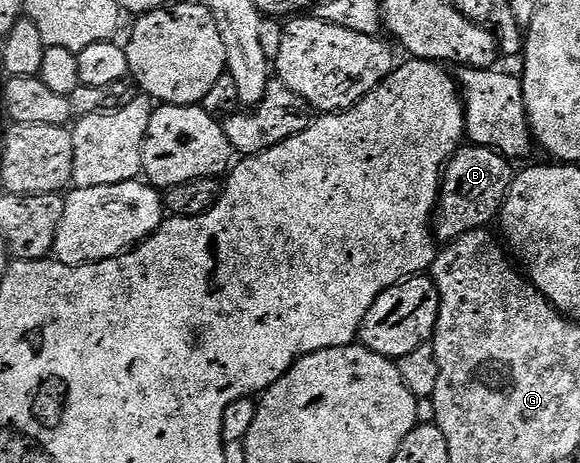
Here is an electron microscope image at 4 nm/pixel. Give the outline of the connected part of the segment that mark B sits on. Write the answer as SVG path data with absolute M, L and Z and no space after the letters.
M467 144L450 158L442 175L438 204L432 214L432 232L439 242L449 243L473 229L485 229L502 212L502 204L516 176L511 162L497 149Z

